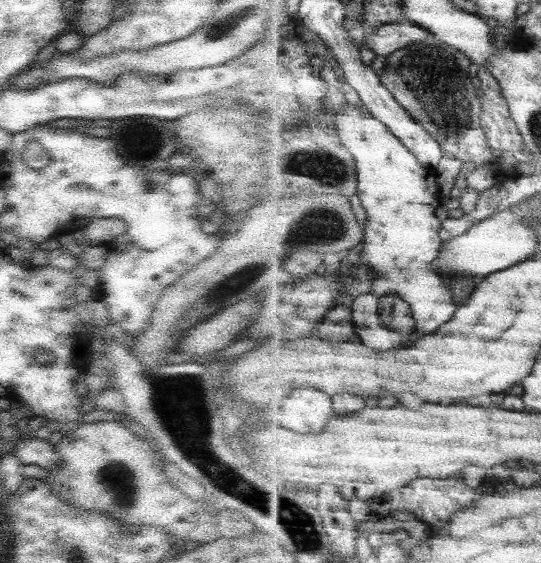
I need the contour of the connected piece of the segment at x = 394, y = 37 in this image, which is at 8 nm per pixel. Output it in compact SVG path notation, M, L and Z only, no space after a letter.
M401 21L377 28L365 38L362 47L370 48L375 54L387 57L415 42L422 42L431 35L429 30L424 30L424 27Z

